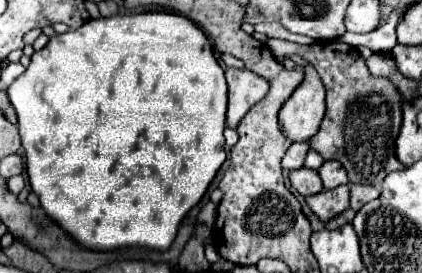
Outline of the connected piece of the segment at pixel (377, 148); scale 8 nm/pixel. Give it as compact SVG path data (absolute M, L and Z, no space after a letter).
M267 40L267 46L281 58L285 58L285 54L301 54L319 72L327 90L327 112L319 132L309 140L309 146L323 154L323 158L331 154L331 158L339 160L351 184L371 184L379 188L389 172L405 168L395 156L395 140L401 128L401 94L391 80L373 76L367 70L357 48L339 40L315 42L311 46Z

